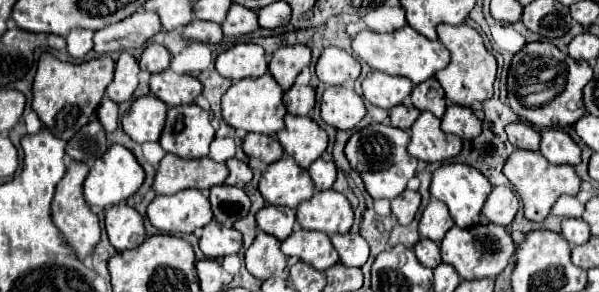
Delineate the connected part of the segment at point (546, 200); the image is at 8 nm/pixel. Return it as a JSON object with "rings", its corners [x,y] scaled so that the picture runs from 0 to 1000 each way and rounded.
{"rings":[[[861,510],[848,551],[841,558],[841,599],[848,620],[861,640],[871,695],[875,695],[875,736],[885,757],[908,757],[918,729],[918,709],[928,695],[935,668],[962,668],[968,654],[968,606],[962,599],[958,572],[952,565],[922,565],[912,551],[912,538],[902,517],[875,517]]]}

